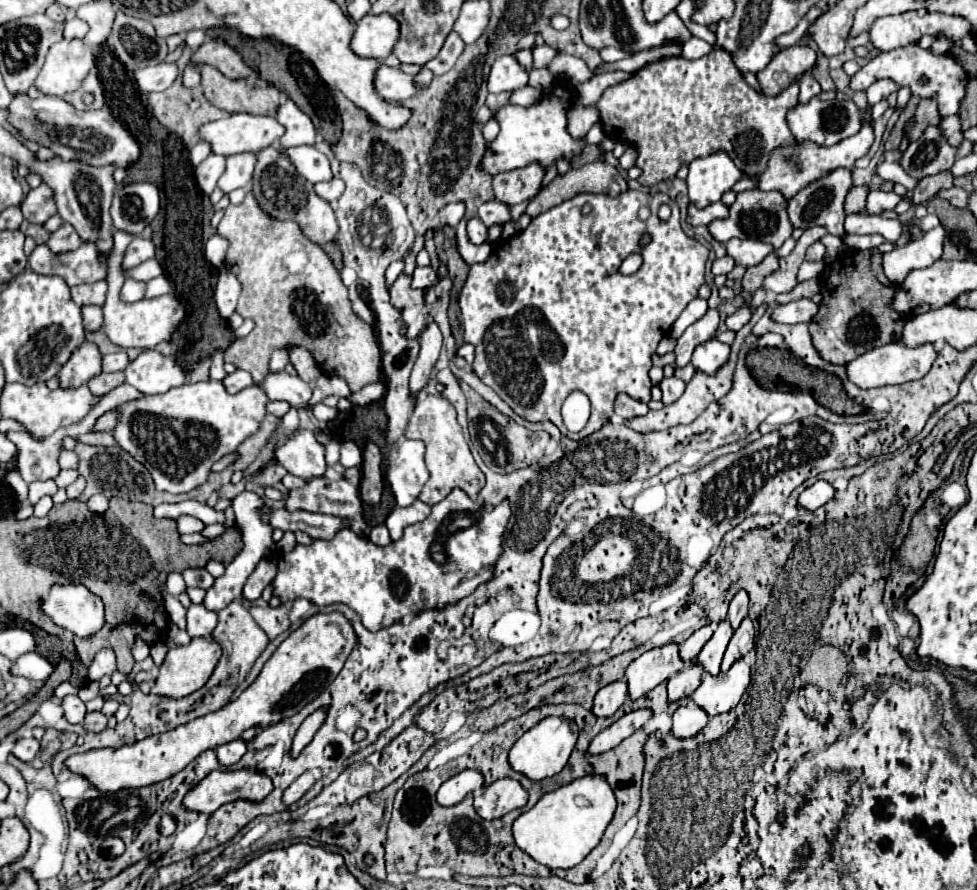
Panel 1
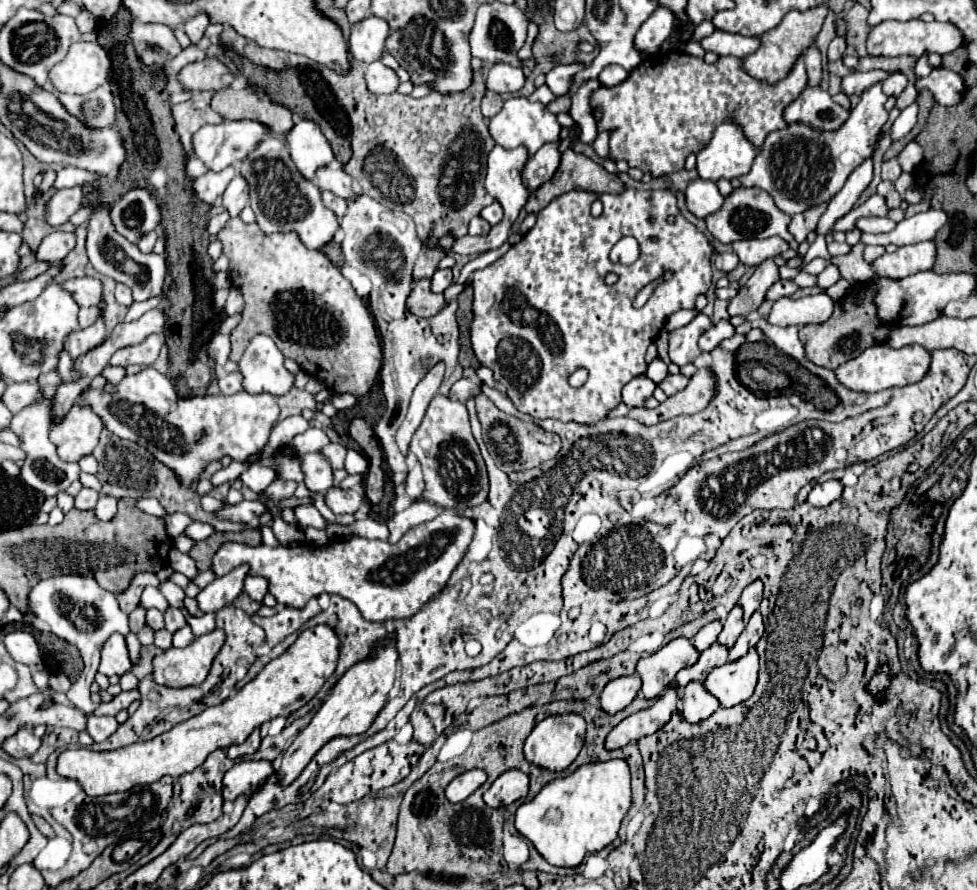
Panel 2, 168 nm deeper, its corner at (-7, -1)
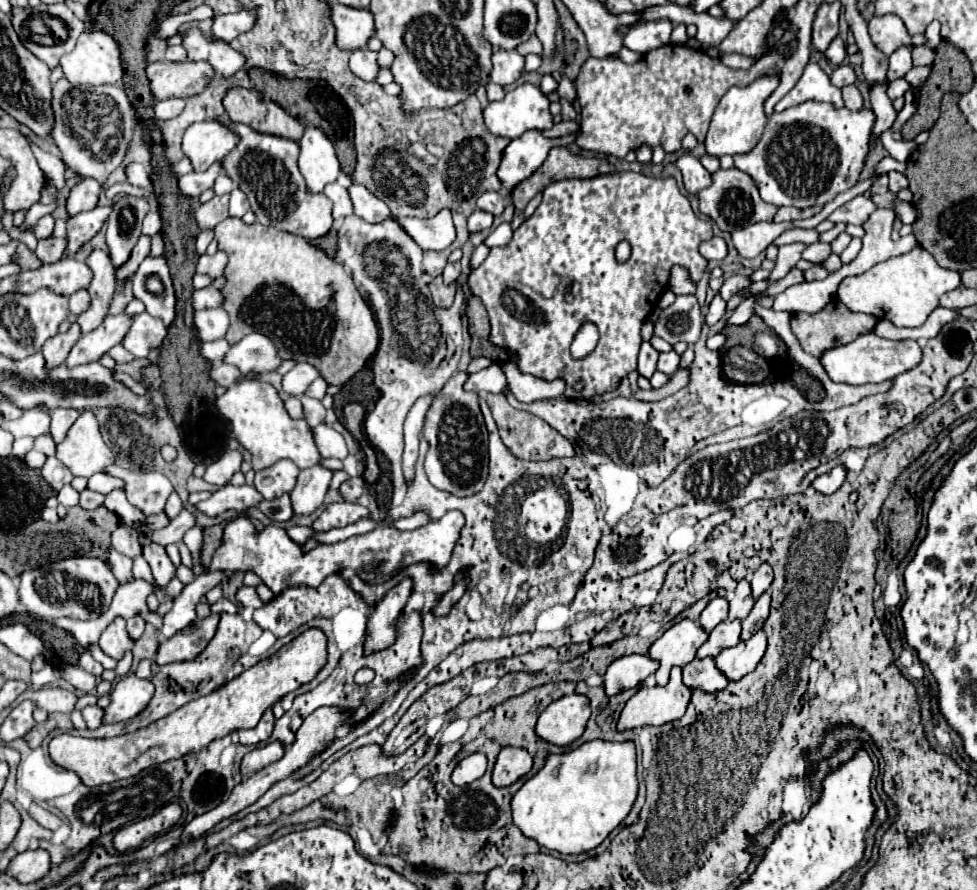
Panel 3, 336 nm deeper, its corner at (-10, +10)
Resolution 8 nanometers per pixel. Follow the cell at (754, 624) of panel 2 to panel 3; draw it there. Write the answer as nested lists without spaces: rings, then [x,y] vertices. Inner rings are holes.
[[[764,592],[756,600],[752,612],[742,620],[742,636],[740,636],[740,640],[748,640],[754,632],[758,632],[764,626],[766,618],[768,618],[768,612],[770,612],[770,594]]]

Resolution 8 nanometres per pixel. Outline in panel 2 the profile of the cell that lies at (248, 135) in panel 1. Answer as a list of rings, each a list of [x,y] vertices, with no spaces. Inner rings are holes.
[[[221,121],[219,125],[205,125],[193,135],[193,153],[209,171],[223,171],[229,165],[235,167],[241,163],[257,147],[263,135],[269,135],[269,131],[257,121]]]

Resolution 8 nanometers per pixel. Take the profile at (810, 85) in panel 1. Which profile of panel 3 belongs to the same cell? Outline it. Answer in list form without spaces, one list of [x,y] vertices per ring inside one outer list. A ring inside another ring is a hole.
[[[822,4],[816,12],[814,18],[814,30],[812,30],[812,46],[818,52],[824,52],[828,44],[836,38],[838,34],[838,14],[840,14],[840,4]]]

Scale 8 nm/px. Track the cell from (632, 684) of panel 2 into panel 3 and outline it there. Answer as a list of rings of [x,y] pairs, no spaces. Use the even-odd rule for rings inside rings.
[[[630,654],[630,656],[622,656],[620,660],[614,660],[604,676],[604,688],[608,696],[616,696],[624,690],[636,688],[638,684],[642,684],[650,674],[654,674],[658,668],[658,664],[654,660],[650,660],[648,656],[640,656],[640,654]]]

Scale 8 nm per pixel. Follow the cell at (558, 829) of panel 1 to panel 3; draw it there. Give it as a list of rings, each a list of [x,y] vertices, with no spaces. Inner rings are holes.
[[[592,740],[580,748],[554,754],[512,798],[514,824],[524,836],[560,854],[582,854],[606,840],[628,816],[638,794],[636,748],[632,742]]]

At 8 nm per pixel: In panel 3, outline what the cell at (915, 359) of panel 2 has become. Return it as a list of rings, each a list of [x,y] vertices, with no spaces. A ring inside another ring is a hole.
[[[870,332],[870,334],[856,338],[852,344],[844,344],[840,348],[834,348],[832,352],[826,352],[820,360],[822,360],[822,366],[826,368],[828,376],[834,382],[870,384],[870,382],[894,380],[898,374],[916,368],[922,360],[922,348],[914,340],[894,342],[894,340],[886,340],[886,338],[880,338],[874,332]]]

